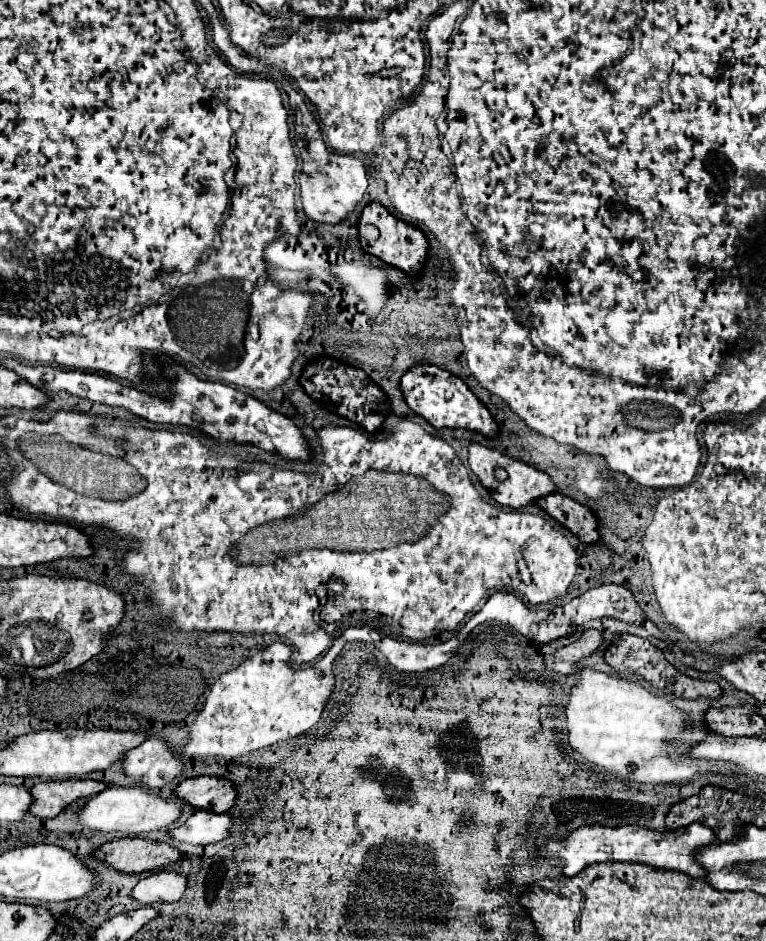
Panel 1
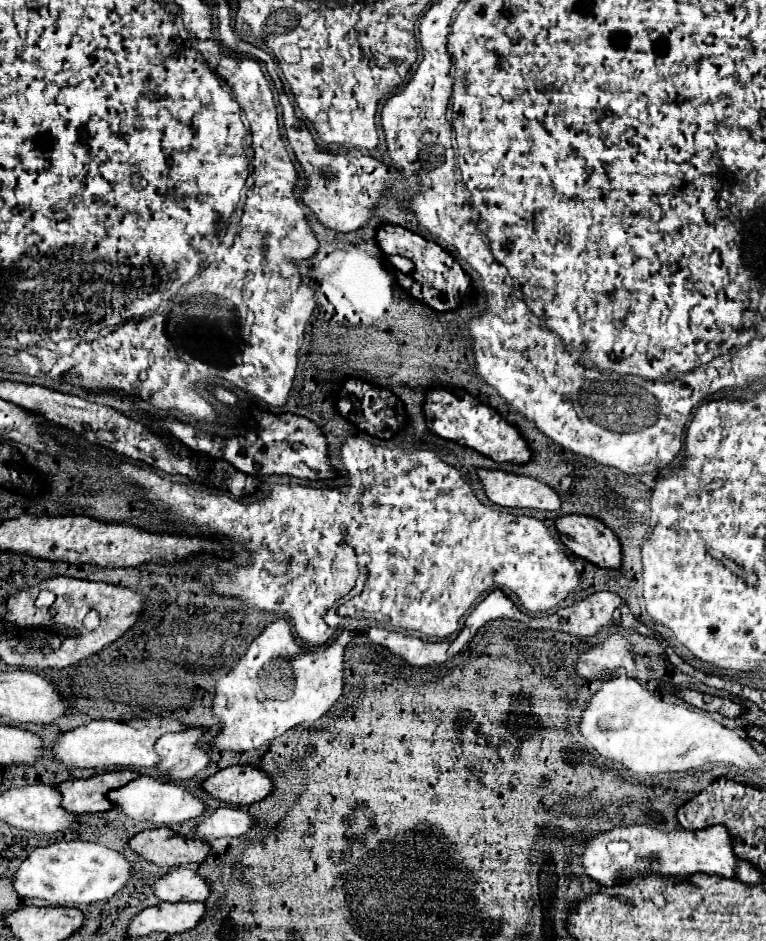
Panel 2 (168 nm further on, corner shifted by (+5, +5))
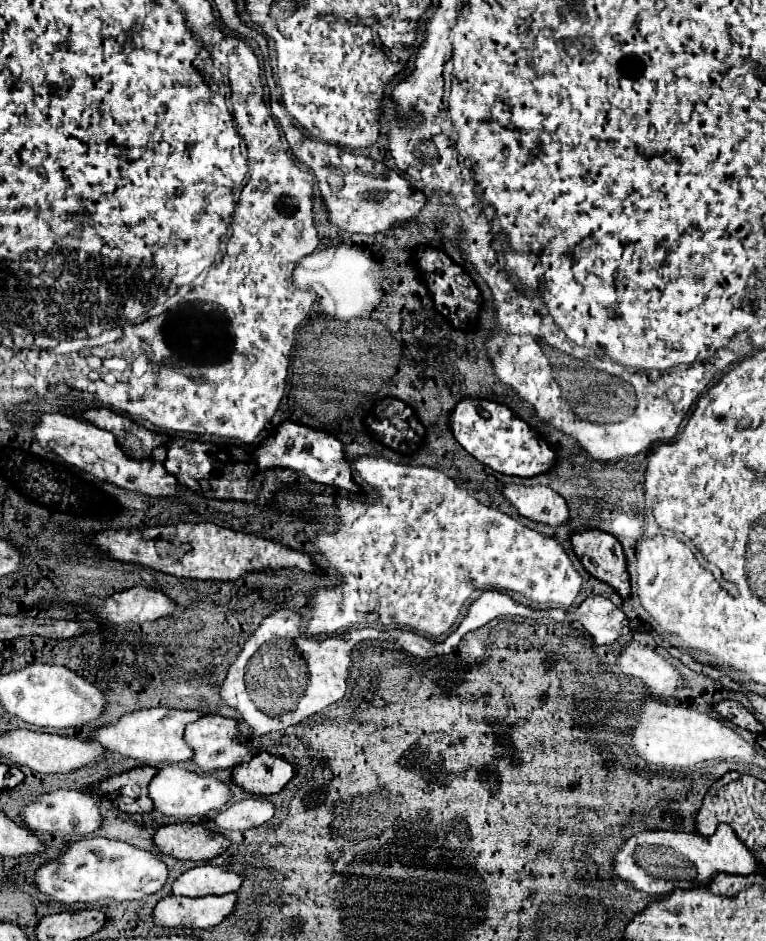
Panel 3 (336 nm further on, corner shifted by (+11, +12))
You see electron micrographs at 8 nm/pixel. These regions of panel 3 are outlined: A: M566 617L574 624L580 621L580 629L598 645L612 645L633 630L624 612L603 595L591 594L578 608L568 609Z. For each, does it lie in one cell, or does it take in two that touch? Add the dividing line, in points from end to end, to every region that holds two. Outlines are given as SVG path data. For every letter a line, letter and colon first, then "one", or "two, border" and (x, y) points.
A: one

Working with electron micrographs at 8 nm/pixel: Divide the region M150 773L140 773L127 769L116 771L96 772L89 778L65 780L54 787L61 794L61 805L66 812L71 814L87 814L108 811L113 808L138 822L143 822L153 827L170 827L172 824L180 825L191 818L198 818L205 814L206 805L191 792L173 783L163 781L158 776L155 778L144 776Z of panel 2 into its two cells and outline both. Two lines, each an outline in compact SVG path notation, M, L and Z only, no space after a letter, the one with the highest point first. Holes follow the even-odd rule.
M127 769L96 772L89 778L65 780L54 787L61 794L61 805L71 814L97 813L113 809L108 792L135 780L140 772Z
M140 773L135 780L131 780L128 784L108 792L108 800L113 808L124 815L138 822L143 822L153 827L170 827L172 824L180 825L191 818L198 818L205 814L206 805L198 797L194 797L191 792L173 783L173 781L163 781L158 776L155 778L144 776L150 773Z

